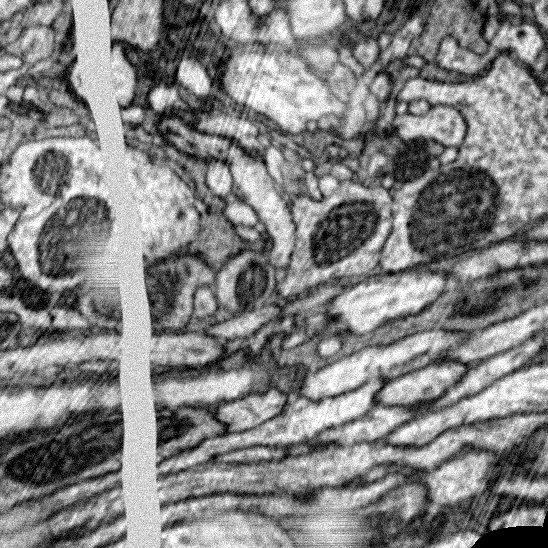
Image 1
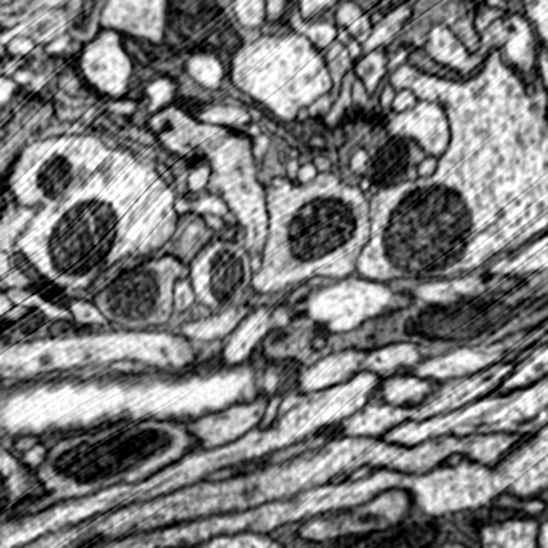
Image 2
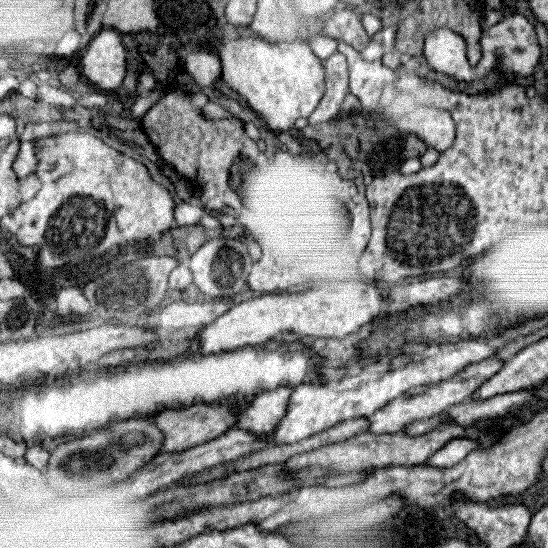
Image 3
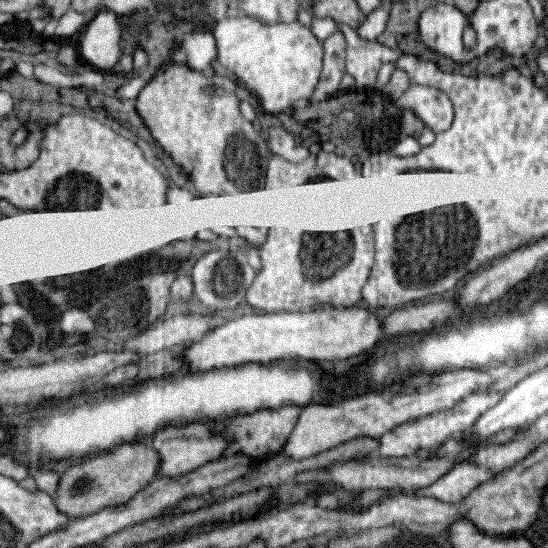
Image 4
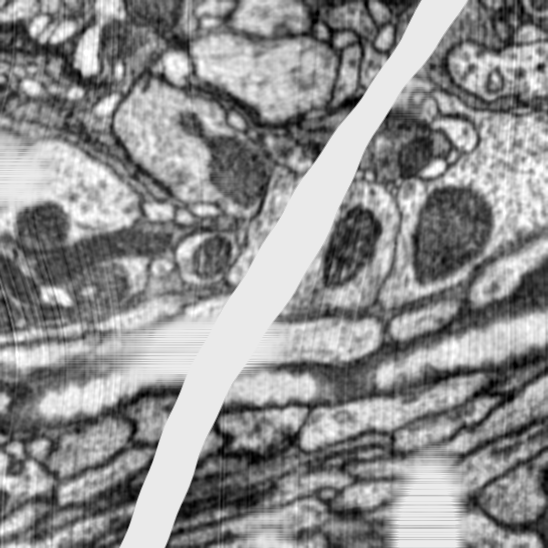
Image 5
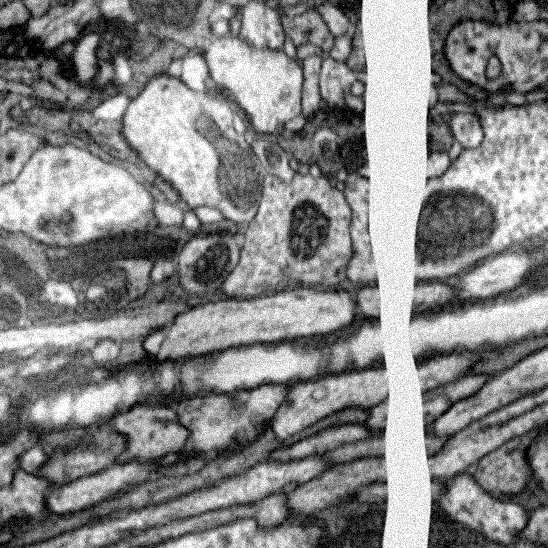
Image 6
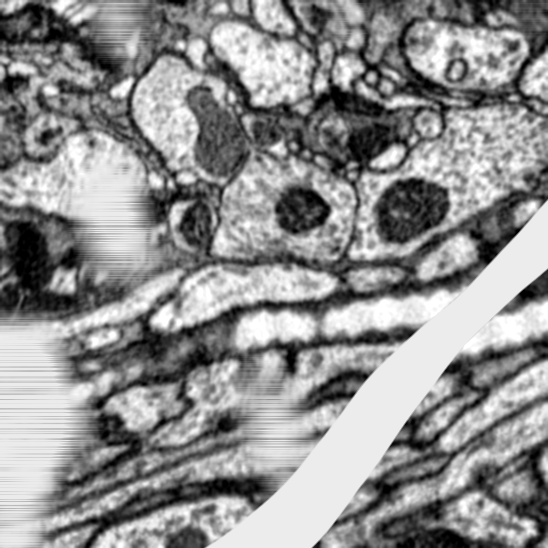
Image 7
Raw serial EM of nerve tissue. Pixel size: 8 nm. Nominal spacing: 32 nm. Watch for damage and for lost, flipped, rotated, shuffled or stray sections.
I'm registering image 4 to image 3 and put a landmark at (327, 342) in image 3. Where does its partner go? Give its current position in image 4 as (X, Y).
(331, 366)

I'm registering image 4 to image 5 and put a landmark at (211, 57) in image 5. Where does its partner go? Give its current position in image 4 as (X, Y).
(233, 41)

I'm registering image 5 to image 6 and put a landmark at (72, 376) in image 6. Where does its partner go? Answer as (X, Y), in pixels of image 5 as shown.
(77, 371)

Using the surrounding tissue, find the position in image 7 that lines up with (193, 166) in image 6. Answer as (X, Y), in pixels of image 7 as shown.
(179, 136)

